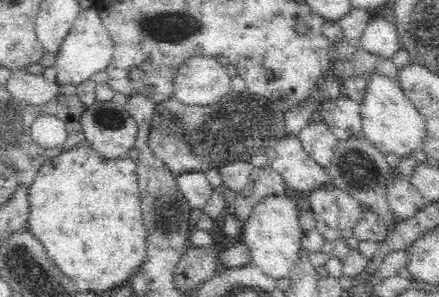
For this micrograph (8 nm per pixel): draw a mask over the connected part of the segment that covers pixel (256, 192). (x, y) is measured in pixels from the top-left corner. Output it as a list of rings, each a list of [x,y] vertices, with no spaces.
[[[270,164],[266,165],[265,167],[253,167],[252,172],[249,176],[249,181],[245,184],[245,187],[242,188],[241,191],[237,192],[237,197],[234,199],[233,205],[232,205],[232,211],[233,213],[239,218],[239,220],[242,223],[245,223],[249,216],[251,215],[251,212],[253,211],[253,208],[263,199],[269,196],[276,196],[276,195],[286,195],[287,196],[287,188],[288,186],[283,181],[283,178],[270,166]]]

